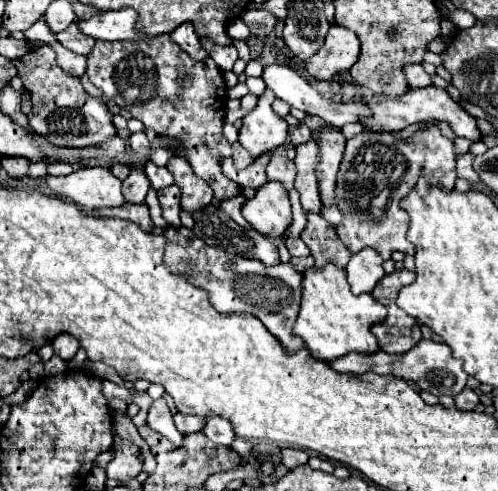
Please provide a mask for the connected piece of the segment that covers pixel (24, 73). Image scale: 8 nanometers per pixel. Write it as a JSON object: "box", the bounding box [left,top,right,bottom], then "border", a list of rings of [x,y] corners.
{"box":[15,47,117,149],"border":[[[35,47],[15,63],[19,77],[25,89],[31,93],[33,101],[33,109],[27,115],[29,125],[51,145],[81,149],[99,145],[101,141],[117,135],[117,127],[113,125],[113,113],[107,109],[103,99],[87,95],[79,79],[65,75],[65,71],[61,71],[61,67],[55,63],[55,51],[51,47]]]}

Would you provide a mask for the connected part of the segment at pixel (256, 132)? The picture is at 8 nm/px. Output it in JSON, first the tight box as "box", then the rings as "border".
{"box":[239,91,289,159],"border":[[[265,91],[257,107],[243,117],[243,127],[239,131],[239,143],[251,153],[253,159],[283,145],[289,135],[287,121],[279,117],[271,107],[273,99],[275,95],[271,91]]]}

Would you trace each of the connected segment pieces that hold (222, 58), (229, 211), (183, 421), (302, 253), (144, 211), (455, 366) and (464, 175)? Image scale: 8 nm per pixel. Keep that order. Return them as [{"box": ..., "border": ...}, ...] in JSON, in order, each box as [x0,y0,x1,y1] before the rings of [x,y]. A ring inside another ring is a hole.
[{"box":[201,39,237,71],"border":[[[209,39],[201,41],[203,47],[207,49],[207,53],[211,55],[211,59],[217,63],[217,67],[221,67],[221,71],[231,71],[235,61],[237,61],[237,49],[231,47],[217,47],[213,43],[209,43]]]},{"box":[219,194,249,229],"border":[[[240,194],[237,197],[227,199],[227,201],[221,201],[219,207],[221,207],[221,211],[225,213],[225,215],[229,215],[235,223],[239,223],[241,227],[245,227],[245,229],[249,229],[249,223],[245,221],[243,215],[241,214],[241,207],[243,203],[245,203],[245,197]]]},{"box":[175,413,207,435],"border":[[[181,413],[175,415],[175,425],[183,435],[191,435],[191,433],[201,431],[205,427],[205,423],[207,423],[205,417],[191,417],[191,415],[181,415]]]},{"box":[285,239,309,257],"border":[[[285,239],[285,245],[287,245],[287,249],[289,249],[289,253],[293,255],[293,257],[307,257],[309,255],[309,247],[301,241],[301,239]]]},{"box":[95,203,153,233],"border":[[[125,203],[121,207],[111,207],[111,209],[101,209],[101,211],[95,211],[95,215],[105,215],[105,217],[125,217],[125,219],[131,219],[133,223],[137,223],[145,233],[151,233],[153,231],[153,221],[149,217],[149,207],[145,203],[141,205],[131,205],[131,203]]]},{"box":[331,339,467,397],"border":[[[421,339],[413,349],[409,349],[403,355],[389,355],[385,351],[379,351],[375,355],[349,353],[337,361],[331,361],[331,365],[337,371],[349,371],[355,375],[365,373],[365,371],[373,371],[377,375],[395,375],[399,379],[417,383],[419,389],[425,389],[437,397],[441,397],[441,395],[455,397],[457,393],[461,393],[461,389],[465,387],[465,381],[467,381],[467,375],[461,367],[461,361],[453,359],[449,347],[445,347],[445,343],[435,343],[435,341],[427,341],[427,339]]]},{"box":[457,153,479,183],"border":[[[467,153],[467,155],[461,155],[457,159],[457,175],[469,183],[477,183],[479,181],[479,175],[477,171],[473,169],[473,155]]]}]

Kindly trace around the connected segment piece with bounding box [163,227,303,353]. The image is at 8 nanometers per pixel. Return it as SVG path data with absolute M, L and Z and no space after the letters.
M169 227L165 231L165 239L167 239L167 245L165 245L165 259L163 261L169 267L169 271L175 273L175 275L187 277L189 283L193 283L195 287L207 291L209 301L211 301L211 305L217 311L225 311L225 313L229 313L229 311L247 311L247 313L253 313L287 347L289 353L293 353L293 351L303 347L301 337L297 337L293 333L293 323L295 323L293 315L297 315L297 311L299 311L303 273L293 269L291 263L279 263L275 267L265 267L257 259L247 259L247 257L241 257L241 255L231 255L231 253L223 251L221 247L211 247L205 241L201 241L199 237L195 237L191 229L185 229L185 227L179 227L179 229L171 229Z

